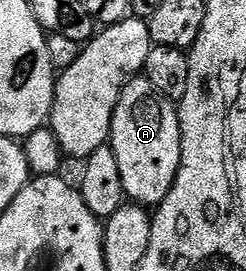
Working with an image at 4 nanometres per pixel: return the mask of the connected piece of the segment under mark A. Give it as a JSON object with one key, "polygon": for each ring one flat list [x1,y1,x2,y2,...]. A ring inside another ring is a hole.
{"polygon":[[143,77,129,79,128,84,122,89,122,97,118,101,118,105,114,109,114,117,112,118,112,133,110,136,110,146,114,157,118,157,118,169,122,172,122,189,125,196,131,202,141,204,149,209,159,207,160,203,168,194,174,185,174,181,178,177,178,169,180,168,180,158,182,157,182,145,180,144,180,113,177,104,171,102,166,97,162,97,158,93,158,89,154,89,154,85,150,85,150,81]]}

